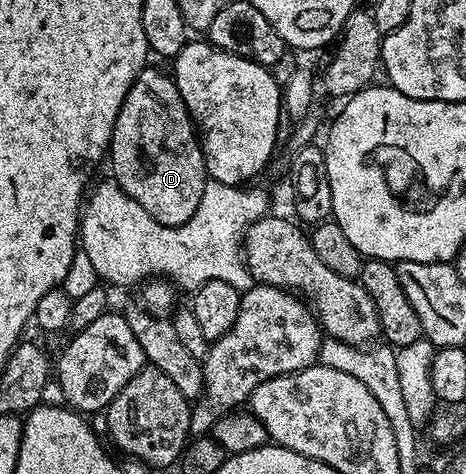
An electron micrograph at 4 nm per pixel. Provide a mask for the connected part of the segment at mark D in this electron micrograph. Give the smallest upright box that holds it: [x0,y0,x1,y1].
[109,66,209,226]

